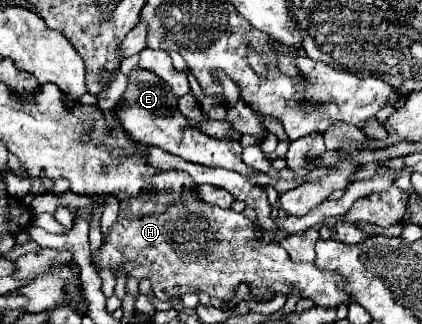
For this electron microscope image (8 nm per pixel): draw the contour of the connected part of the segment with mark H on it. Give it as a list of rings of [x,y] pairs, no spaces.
[[[179,170],[159,172],[151,178],[151,184],[155,184],[155,192],[159,192],[159,196],[147,196],[147,200],[121,202],[115,224],[105,234],[101,248],[91,256],[91,262],[95,268],[111,270],[113,274],[119,270],[123,276],[135,278],[135,280],[147,278],[153,286],[155,296],[163,302],[167,302],[171,296],[181,298],[187,292],[207,292],[213,298],[231,300],[235,294],[235,288],[243,282],[251,284],[253,290],[273,288],[275,294],[287,294],[287,296],[299,288],[303,290],[303,298],[311,298],[317,306],[323,306],[323,308],[335,308],[341,302],[353,300],[341,290],[339,274],[321,272],[313,264],[293,262],[279,242],[271,240],[265,244],[263,242],[265,232],[247,216],[201,202],[195,194],[191,194],[191,188],[195,188],[197,184],[187,172],[179,172]]]

